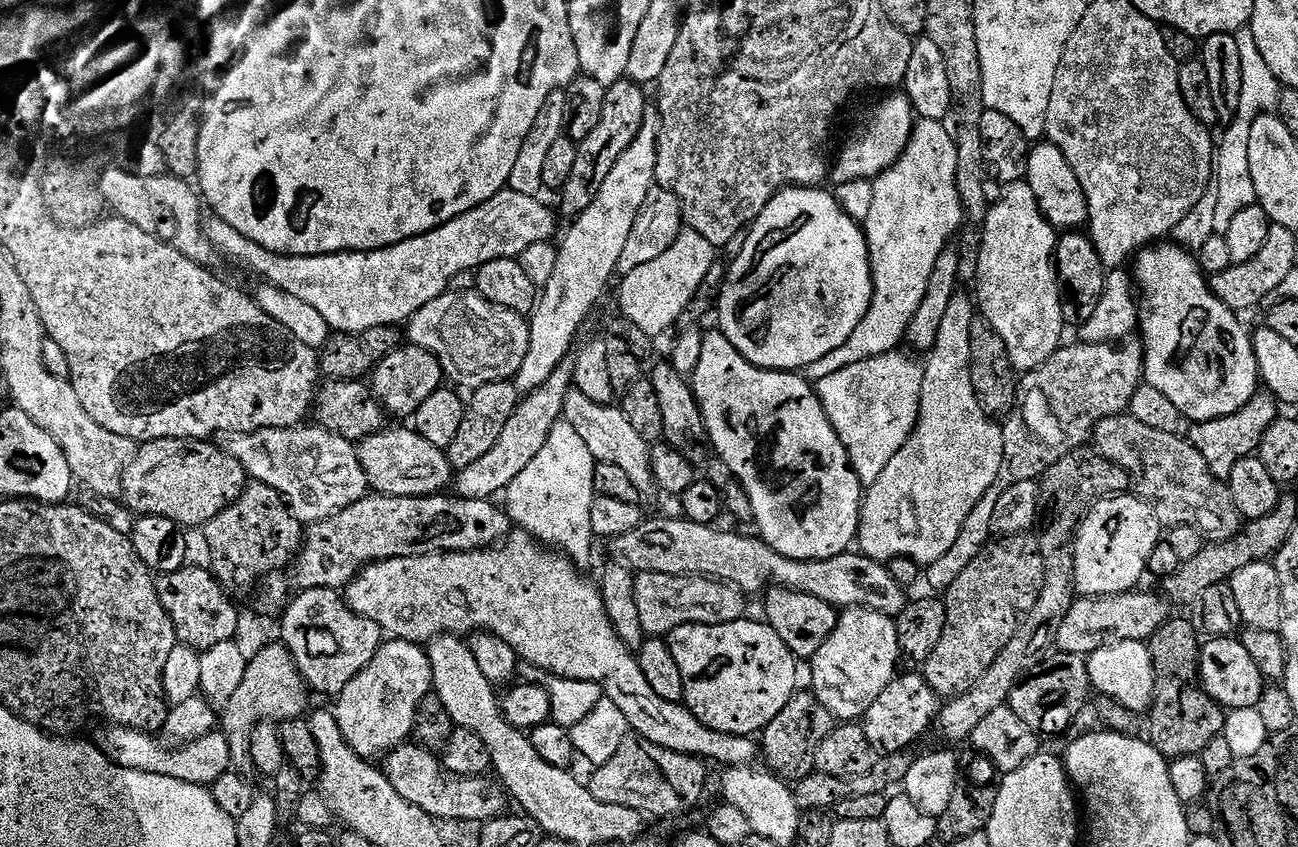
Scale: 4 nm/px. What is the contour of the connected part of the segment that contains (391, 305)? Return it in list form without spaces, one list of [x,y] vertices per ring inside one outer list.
[[[503,188],[498,194],[494,194],[494,198],[490,198],[482,206],[478,206],[474,210],[470,210],[466,214],[462,214],[458,218],[454,218],[450,222],[446,222],[442,226],[438,226],[432,232],[427,232],[421,236],[410,238],[401,244],[395,244],[389,248],[379,248],[373,252],[335,252],[329,256],[279,256],[276,252],[268,252],[264,246],[258,246],[258,242],[250,242],[250,238],[246,238],[242,234],[238,234],[238,230],[234,230],[234,226],[230,226],[230,222],[222,222],[222,218],[218,218],[215,214],[208,214],[203,217],[204,236],[210,242],[210,246],[214,246],[217,257],[233,260],[240,268],[245,268],[248,272],[253,272],[259,279],[266,284],[272,284],[278,290],[286,290],[286,294],[294,294],[294,298],[298,298],[301,302],[307,302],[314,310],[318,310],[318,314],[322,314],[322,318],[326,318],[329,329],[336,334],[351,334],[361,332],[362,330],[370,330],[374,326],[400,326],[412,319],[412,315],[418,310],[422,310],[422,306],[426,306],[426,302],[434,302],[434,298],[443,296],[449,291],[450,281],[454,278],[454,274],[459,272],[471,272],[480,270],[483,264],[492,264],[495,260],[504,260],[500,262],[515,261],[530,246],[538,246],[539,243],[549,243],[553,239],[552,235],[556,232],[556,220],[558,216],[555,211],[552,212],[541,201],[534,196],[526,194],[518,194],[513,188]]]

